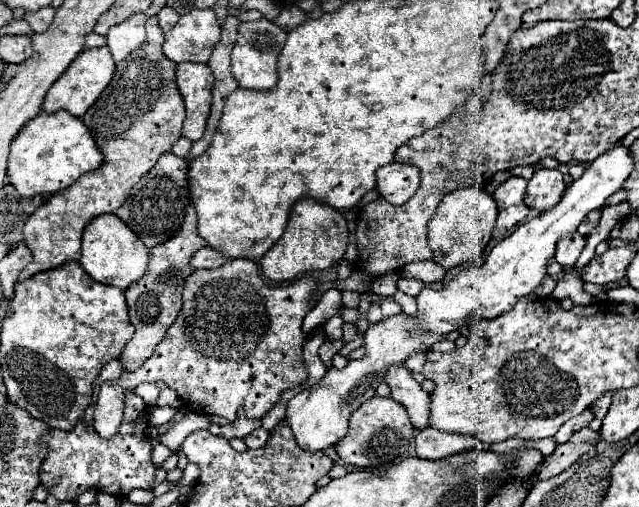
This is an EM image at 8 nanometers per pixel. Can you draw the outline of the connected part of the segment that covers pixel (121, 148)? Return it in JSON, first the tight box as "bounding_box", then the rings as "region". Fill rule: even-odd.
{"bounding_box":[21,17,185,281],"region":[[[149,17],[145,43],[139,45],[127,61],[117,65],[117,71],[99,101],[83,115],[83,123],[93,131],[97,147],[105,155],[105,163],[97,171],[85,173],[63,193],[51,195],[49,201],[27,219],[23,241],[33,251],[33,261],[23,269],[21,281],[69,261],[79,261],[85,225],[91,219],[121,207],[129,197],[129,189],[133,189],[143,173],[149,173],[157,159],[171,151],[181,137],[185,107],[175,83],[175,63],[169,61],[161,49],[163,37],[157,17]]]}

